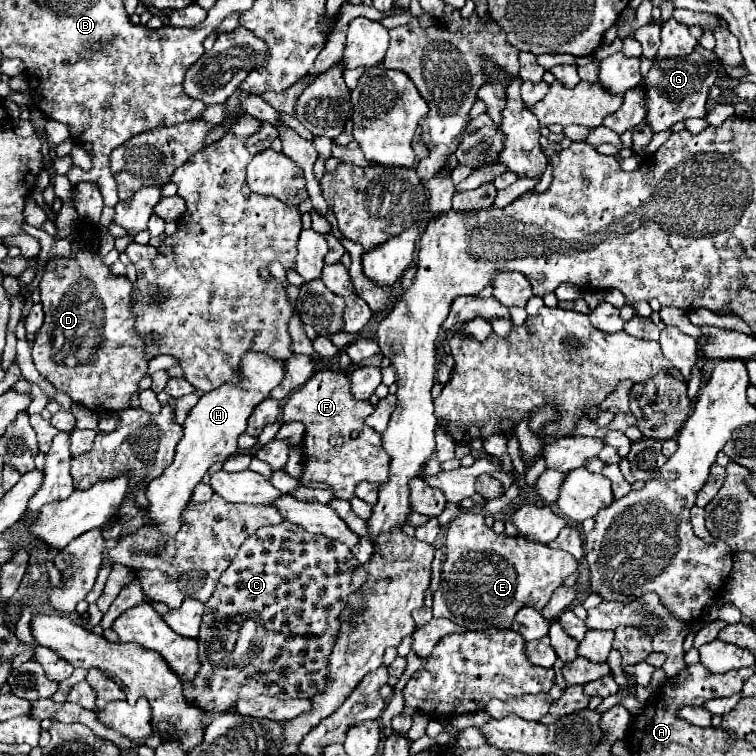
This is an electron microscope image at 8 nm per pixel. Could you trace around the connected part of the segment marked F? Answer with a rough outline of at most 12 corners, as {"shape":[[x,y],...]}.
{"shape":[[318,370],[282,422],[304,422],[302,480],[352,498],[390,456],[344,372]]}

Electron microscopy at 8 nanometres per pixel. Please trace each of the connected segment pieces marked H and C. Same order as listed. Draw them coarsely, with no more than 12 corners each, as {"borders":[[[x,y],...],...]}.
{"borders":[[[246,352],[240,382],[204,394],[174,462],[148,484],[150,526],[174,534],[194,486],[238,452],[284,360]],[[250,536],[206,602],[188,704],[326,686],[350,548]]]}

